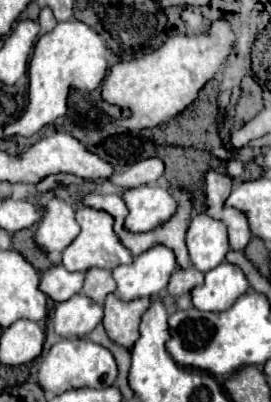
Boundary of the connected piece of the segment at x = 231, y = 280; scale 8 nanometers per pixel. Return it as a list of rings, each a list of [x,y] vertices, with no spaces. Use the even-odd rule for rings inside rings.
[[[222,262],[218,268],[206,272],[206,280],[202,286],[194,288],[192,292],[192,304],[198,310],[208,312],[222,312],[238,300],[248,290],[248,280],[244,272],[230,264]]]

